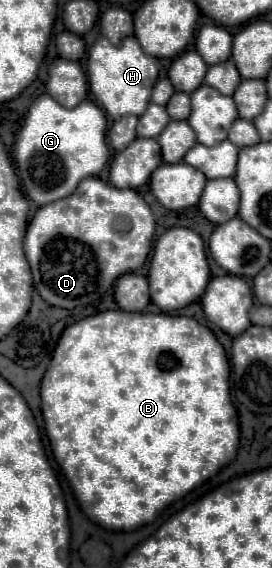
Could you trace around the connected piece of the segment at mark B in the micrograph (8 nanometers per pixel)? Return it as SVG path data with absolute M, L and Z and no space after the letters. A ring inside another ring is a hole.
M103 311L97 315L91 315L87 319L81 319L73 325L69 325L53 353L53 359L49 363L49 369L43 375L41 381L41 411L45 419L45 429L47 437L51 441L51 449L55 455L55 461L63 469L65 477L69 479L75 497L87 517L91 521L97 521L99 525L113 529L113 531L133 531L147 525L155 519L155 515L167 507L169 503L185 497L189 491L193 491L197 485L205 483L209 477L219 470L229 465L237 455L239 447L239 419L237 411L231 403L231 391L229 391L229 361L225 357L225 349L217 341L215 333L197 323L191 317L181 317L181 315L167 315L167 313L127 313L127 311ZM213 375L223 375L219 379L213 379Z

